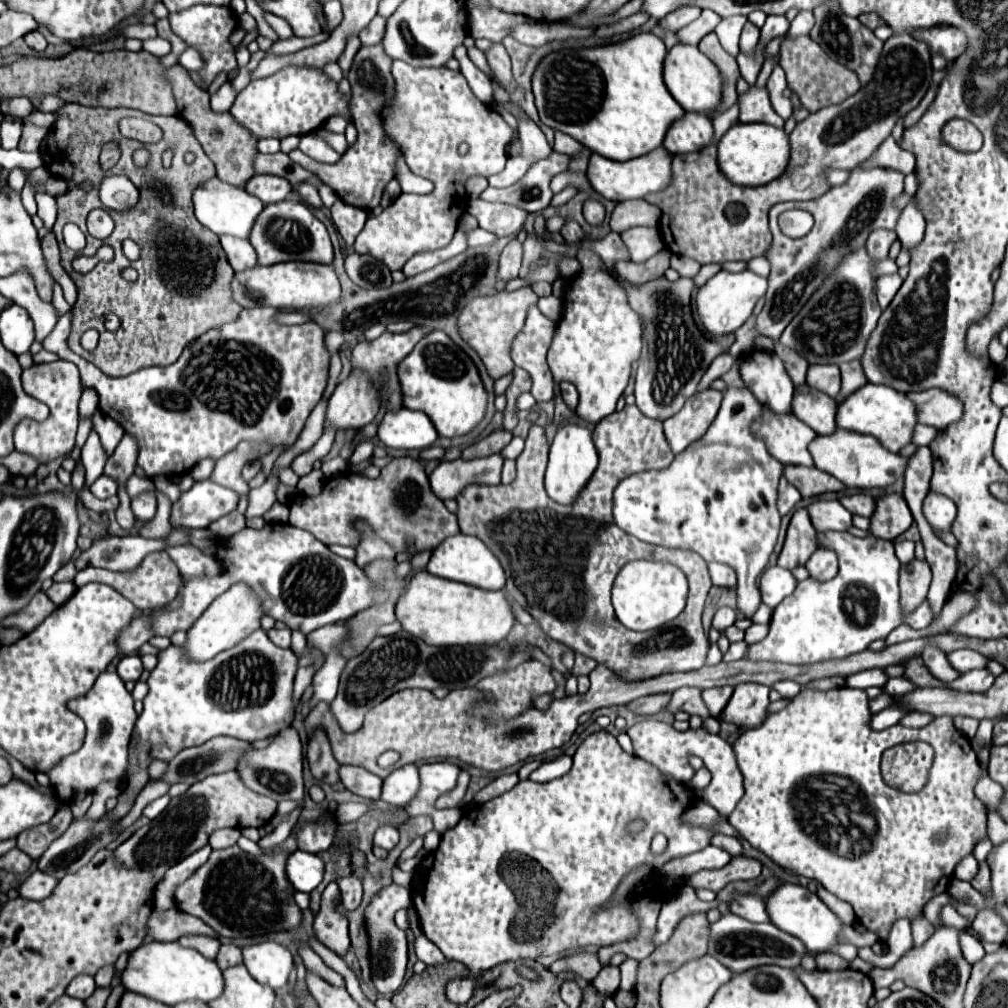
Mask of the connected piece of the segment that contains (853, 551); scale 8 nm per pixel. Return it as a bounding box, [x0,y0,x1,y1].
[743,531,933,665]

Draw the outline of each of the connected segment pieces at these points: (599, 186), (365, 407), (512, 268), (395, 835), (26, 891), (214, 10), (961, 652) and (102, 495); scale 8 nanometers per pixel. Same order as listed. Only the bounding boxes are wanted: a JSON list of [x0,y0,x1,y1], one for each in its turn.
[[587,147,673,203],[325,371,377,429],[497,239,521,281],[373,825,399,851],[19,871,57,901],[169,5,237,85],[947,649,987,673],[91,475,117,499]]

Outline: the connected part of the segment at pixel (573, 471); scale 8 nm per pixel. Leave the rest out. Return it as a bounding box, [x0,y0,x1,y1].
[545,423,597,505]

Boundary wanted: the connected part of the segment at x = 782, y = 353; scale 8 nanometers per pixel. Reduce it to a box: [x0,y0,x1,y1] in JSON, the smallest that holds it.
[775,341,809,387]

